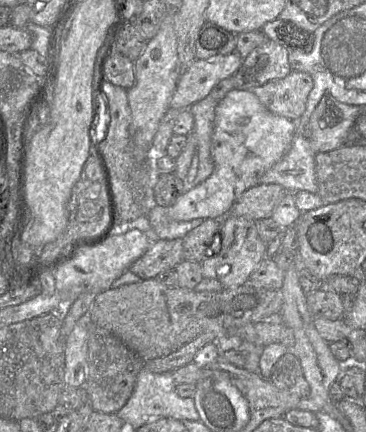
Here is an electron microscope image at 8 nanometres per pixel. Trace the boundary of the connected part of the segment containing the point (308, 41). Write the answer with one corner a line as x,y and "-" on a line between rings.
277,18
267,22
261,29
272,40
289,50
310,53
313,49
315,37
305,29

